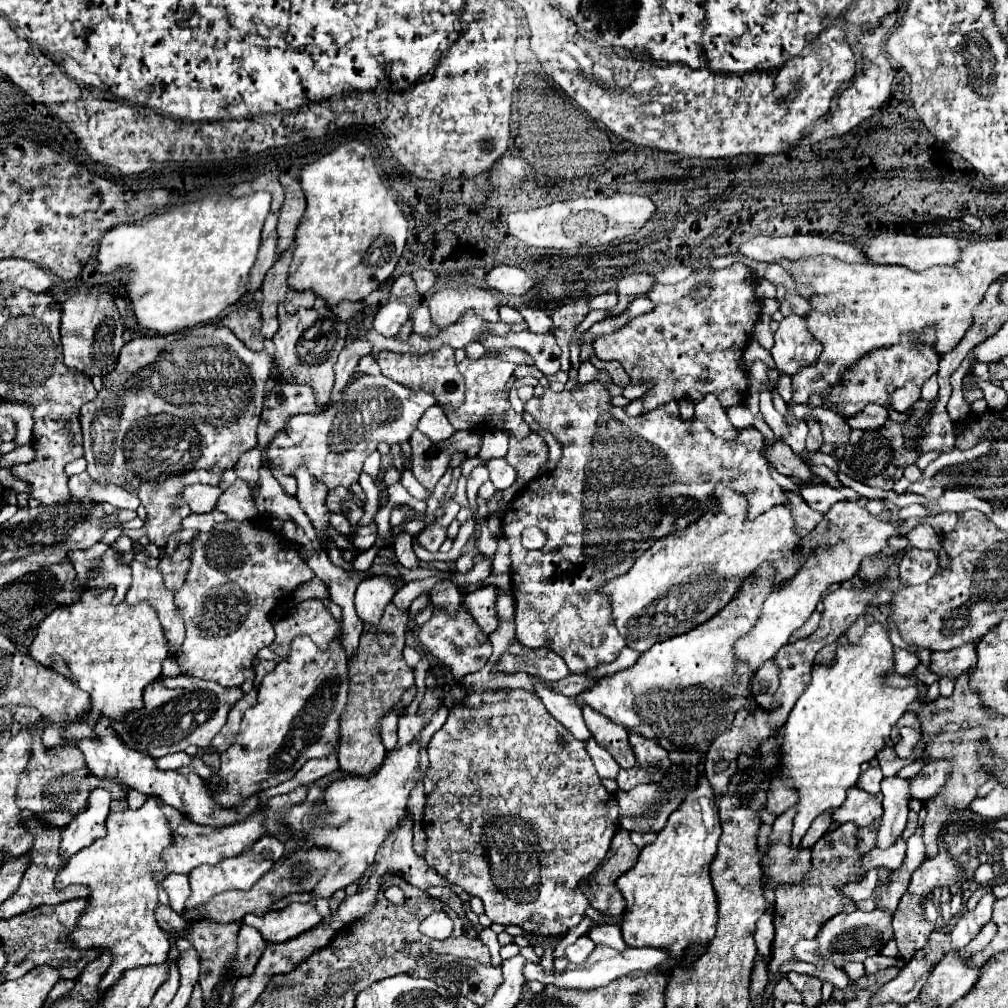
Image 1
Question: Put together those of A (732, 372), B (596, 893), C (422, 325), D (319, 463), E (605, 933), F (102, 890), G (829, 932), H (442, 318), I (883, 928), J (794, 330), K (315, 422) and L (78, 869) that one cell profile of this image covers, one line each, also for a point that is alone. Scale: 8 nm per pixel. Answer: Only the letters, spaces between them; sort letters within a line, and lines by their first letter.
A
B
C
D K
E
F L
G I
H
J

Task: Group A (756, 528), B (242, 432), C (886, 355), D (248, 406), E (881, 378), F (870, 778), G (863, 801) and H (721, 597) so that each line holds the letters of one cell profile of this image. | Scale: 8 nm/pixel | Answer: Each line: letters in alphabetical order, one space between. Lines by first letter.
A H
B D
C E
F
G

